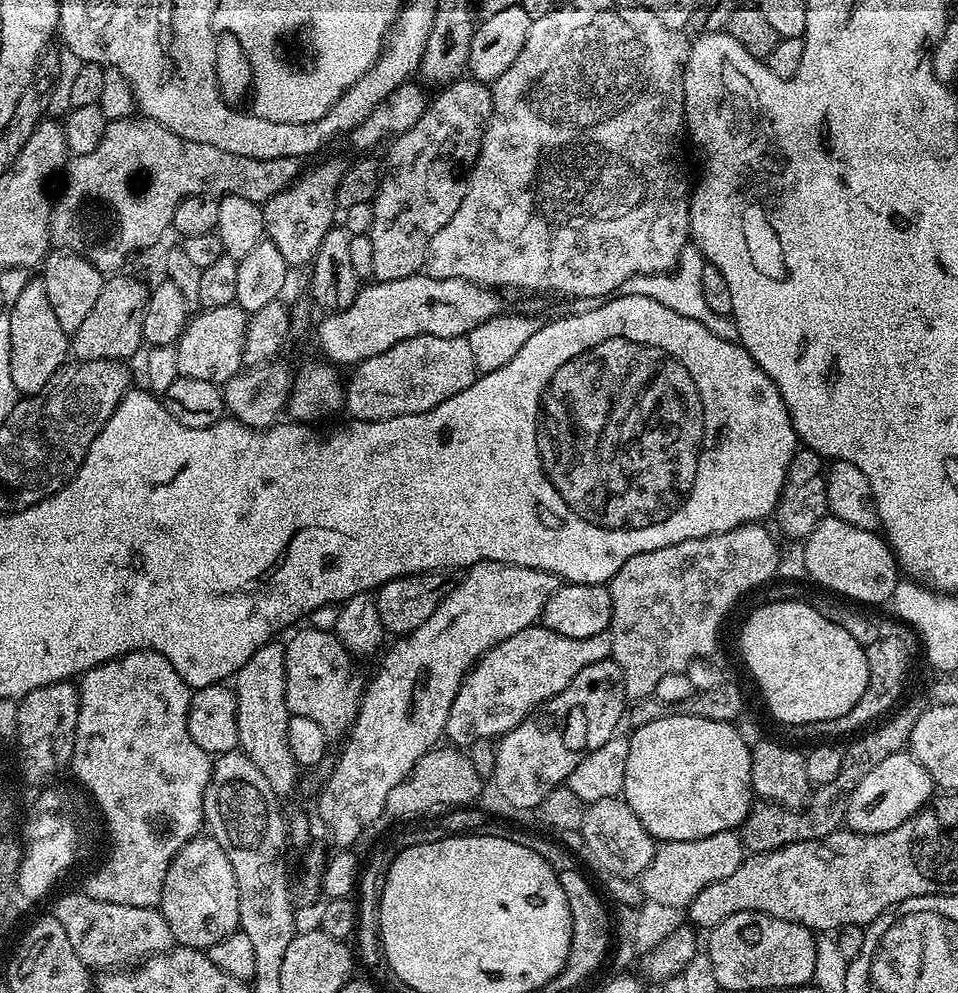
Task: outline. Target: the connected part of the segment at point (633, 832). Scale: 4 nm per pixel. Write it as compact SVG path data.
M620 796L602 798L587 805L578 836L584 839L589 854L600 863L601 873L618 874L618 878L627 880L636 880L644 875L658 847L646 826L642 826L638 814L634 814L634 810L630 810L628 803Z

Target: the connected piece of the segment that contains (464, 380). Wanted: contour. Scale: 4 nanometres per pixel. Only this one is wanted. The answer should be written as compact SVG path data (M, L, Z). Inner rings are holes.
M419 336L398 342L390 346L382 354L369 360L362 360L355 365L352 381L346 384L346 412L352 420L389 420L395 416L406 414L422 414L442 402L446 398L454 398L462 390L466 390L475 382L478 369L474 362L474 354L470 354L467 339L462 336L454 338L434 338Z

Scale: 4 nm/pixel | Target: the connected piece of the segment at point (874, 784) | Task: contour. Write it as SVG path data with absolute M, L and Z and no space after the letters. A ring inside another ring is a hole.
M907 751L890 754L879 766L874 766L862 782L858 782L858 790L848 803L844 815L847 827L854 832L882 834L886 830L894 830L894 826L902 826L934 796L934 785L930 774Z

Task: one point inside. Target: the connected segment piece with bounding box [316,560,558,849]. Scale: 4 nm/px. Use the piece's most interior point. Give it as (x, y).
(403, 711)

